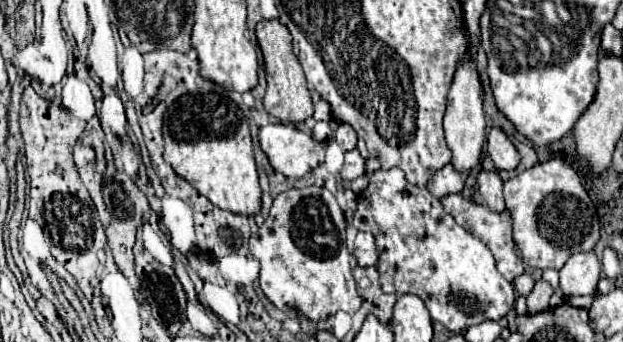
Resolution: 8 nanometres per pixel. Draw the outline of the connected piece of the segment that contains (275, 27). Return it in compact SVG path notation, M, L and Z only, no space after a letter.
M279 19L271 21L259 21L257 23L257 41L263 53L265 61L265 73L267 73L267 91L265 91L265 111L279 119L281 123L301 123L313 115L313 101L311 93L305 83L305 75L301 69L301 63L293 55L291 49L291 33L287 27L279 23Z

